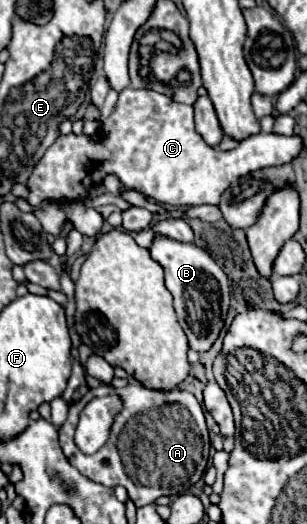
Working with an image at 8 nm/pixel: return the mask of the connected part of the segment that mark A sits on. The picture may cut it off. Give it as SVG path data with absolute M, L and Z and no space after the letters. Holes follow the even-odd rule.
M128 383L122 389L114 389L108 385L90 389L80 401L72 403L68 419L60 427L60 447L68 457L68 461L88 479L92 479L94 483L102 483L106 487L116 485L126 487L128 497L134 501L134 505L142 507L154 503L162 495L176 497L188 491L188 487L194 485L206 469L210 439L202 407L192 393L182 389L174 393L162 393L146 389L140 383ZM108 393L116 393L124 401L124 409L118 413L114 421L114 435L110 435L108 443L102 447L100 453L84 455L74 443L74 429L78 423L78 415L92 397Z

